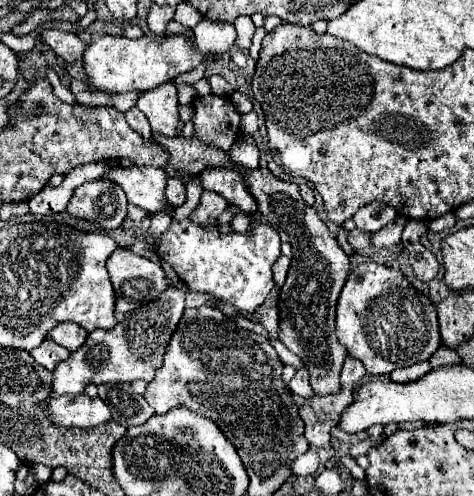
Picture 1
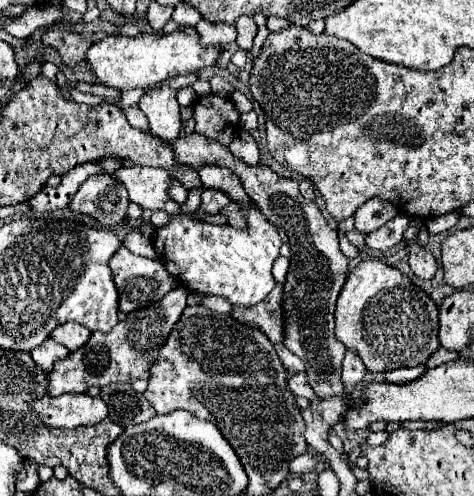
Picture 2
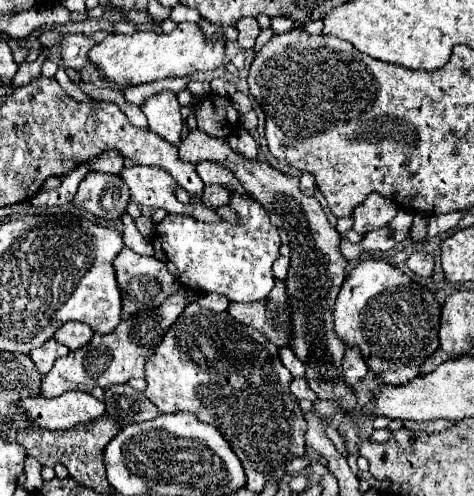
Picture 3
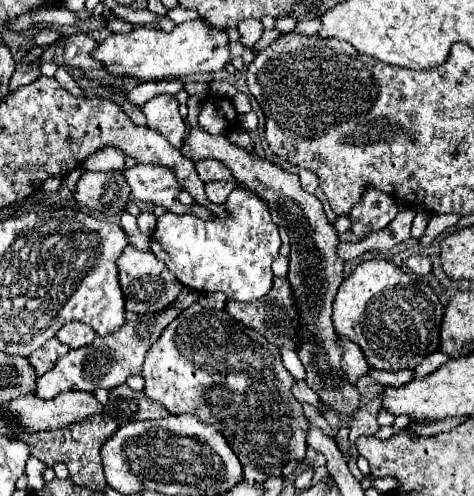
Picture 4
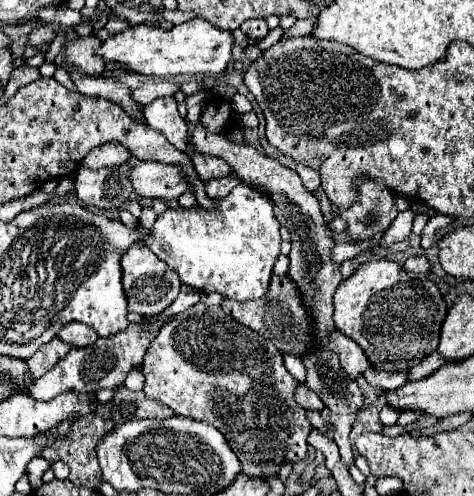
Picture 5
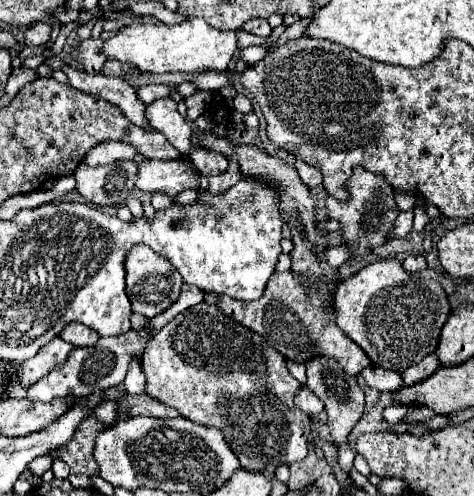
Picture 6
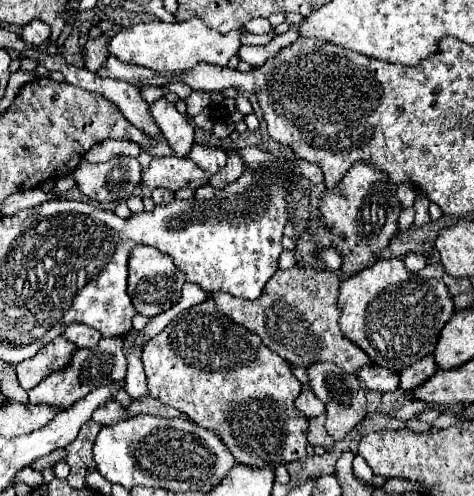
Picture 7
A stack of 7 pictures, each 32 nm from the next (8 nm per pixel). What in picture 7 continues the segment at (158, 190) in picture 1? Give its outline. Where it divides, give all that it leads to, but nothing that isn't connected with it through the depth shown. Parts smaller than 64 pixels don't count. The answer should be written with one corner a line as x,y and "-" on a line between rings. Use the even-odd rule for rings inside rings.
162,156
154,158
150,168
142,172
142,184
148,188
164,186
176,192
178,188
190,186
200,188
210,180
210,174
202,168
196,168
196,164
190,158
176,158
176,156

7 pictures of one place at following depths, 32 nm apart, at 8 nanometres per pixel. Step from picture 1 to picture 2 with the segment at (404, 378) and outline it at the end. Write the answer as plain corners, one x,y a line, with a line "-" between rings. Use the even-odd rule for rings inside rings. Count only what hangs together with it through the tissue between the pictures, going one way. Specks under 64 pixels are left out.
420,364
414,368
398,368
398,370
386,372
384,378
386,378
386,382
392,382
392,384
408,384
408,382
416,380
418,376
422,376
424,372
426,372
426,366

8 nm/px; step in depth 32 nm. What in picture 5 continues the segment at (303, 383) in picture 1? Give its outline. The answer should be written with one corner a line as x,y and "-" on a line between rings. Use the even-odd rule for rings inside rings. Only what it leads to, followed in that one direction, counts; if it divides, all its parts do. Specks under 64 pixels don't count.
300,384
300,386
296,388
294,400
296,400
304,410
314,410
314,412
322,412
322,410
324,410
322,400
320,400
312,390
308,390
306,384

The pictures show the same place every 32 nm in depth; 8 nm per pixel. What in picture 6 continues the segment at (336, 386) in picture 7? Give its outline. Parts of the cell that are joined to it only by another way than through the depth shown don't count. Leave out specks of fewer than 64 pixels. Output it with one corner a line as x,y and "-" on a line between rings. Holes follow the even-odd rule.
314,358
310,362
306,362
306,374
308,374
308,382
306,386
324,402
326,412
328,412
328,430
332,440
338,446
346,444
346,436
350,434
350,430
354,428
354,424
360,420
360,416
364,414
364,390
358,386
356,376
346,374
336,360
332,358

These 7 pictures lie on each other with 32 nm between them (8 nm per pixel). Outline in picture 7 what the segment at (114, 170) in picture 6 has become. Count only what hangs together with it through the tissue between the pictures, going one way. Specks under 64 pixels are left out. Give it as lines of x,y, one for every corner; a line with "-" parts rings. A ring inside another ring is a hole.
114,156
102,164
82,160
72,176
86,196
98,202
120,202
132,196
140,182
140,170
136,158

